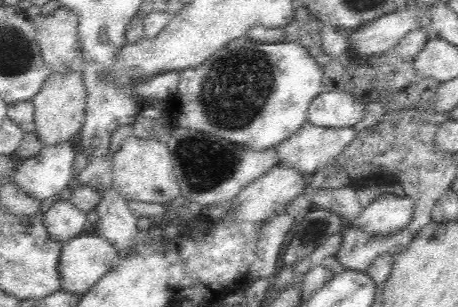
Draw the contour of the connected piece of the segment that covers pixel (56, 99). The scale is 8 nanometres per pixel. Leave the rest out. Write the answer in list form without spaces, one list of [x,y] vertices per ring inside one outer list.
[[[81,71],[53,72],[47,78],[45,85],[30,99],[34,108],[34,132],[44,146],[70,141],[81,131],[86,117],[86,97]]]

